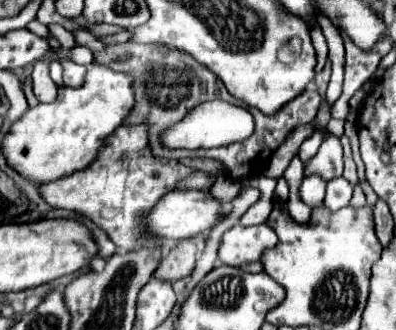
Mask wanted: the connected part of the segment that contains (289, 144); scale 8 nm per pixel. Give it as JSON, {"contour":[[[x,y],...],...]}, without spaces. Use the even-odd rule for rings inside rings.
{"contour":[[[300,125],[300,127],[296,127],[296,129],[290,133],[290,137],[286,139],[286,143],[280,145],[280,147],[274,151],[274,155],[270,157],[270,161],[268,161],[268,165],[266,165],[264,175],[266,175],[266,177],[280,179],[280,177],[284,175],[286,167],[290,165],[290,159],[298,153],[298,147],[302,145],[302,141],[304,141],[312,131],[314,131],[312,125]]]}

